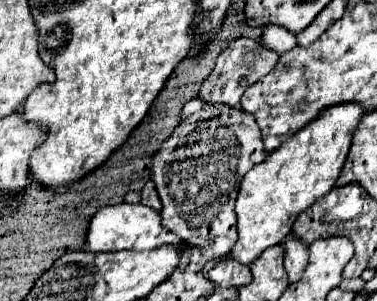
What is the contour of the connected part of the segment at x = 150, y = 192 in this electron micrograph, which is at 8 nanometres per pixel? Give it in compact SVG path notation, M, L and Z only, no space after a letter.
M148 182L144 188L142 188L142 198L140 198L140 204L144 204L144 206L148 206L148 208L154 208L154 210L158 210L160 212L160 198L158 198L158 194L156 194L156 188L152 186L152 182Z

